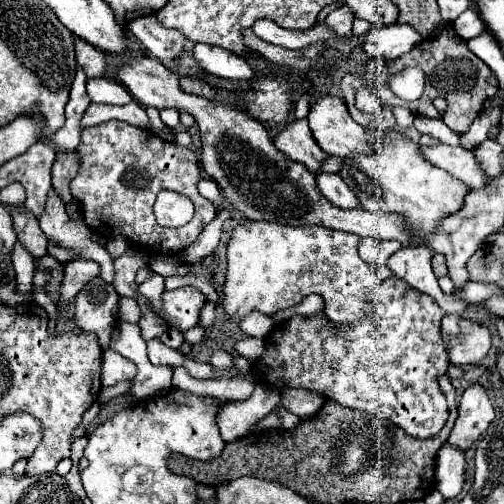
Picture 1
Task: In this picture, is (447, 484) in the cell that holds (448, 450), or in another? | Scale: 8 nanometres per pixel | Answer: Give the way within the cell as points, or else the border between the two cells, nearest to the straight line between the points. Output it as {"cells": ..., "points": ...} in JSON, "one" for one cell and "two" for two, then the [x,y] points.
{"cells":"one","points":[[446,467]]}

